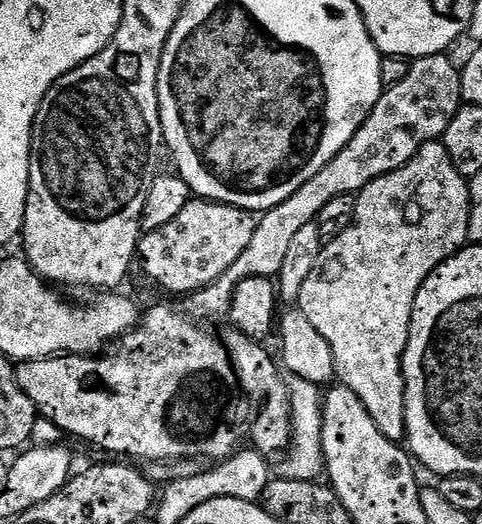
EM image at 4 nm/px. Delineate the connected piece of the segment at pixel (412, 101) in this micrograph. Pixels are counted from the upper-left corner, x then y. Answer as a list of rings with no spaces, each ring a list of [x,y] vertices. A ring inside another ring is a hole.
[[[445,54],[416,57],[407,78],[382,91],[355,138],[315,178],[303,182],[287,202],[279,202],[254,223],[247,250],[216,282],[192,293],[186,299],[186,309],[155,305],[108,354],[62,354],[20,361],[16,365],[17,381],[38,413],[61,428],[66,437],[78,436],[105,452],[114,452],[117,458],[135,456],[139,462],[228,459],[243,440],[249,411],[224,343],[218,333],[208,332],[193,316],[224,317],[235,286],[252,276],[276,277],[295,234],[314,223],[331,198],[362,192],[375,178],[411,162],[422,146],[444,137],[447,126],[463,107],[461,70],[449,58]]]

